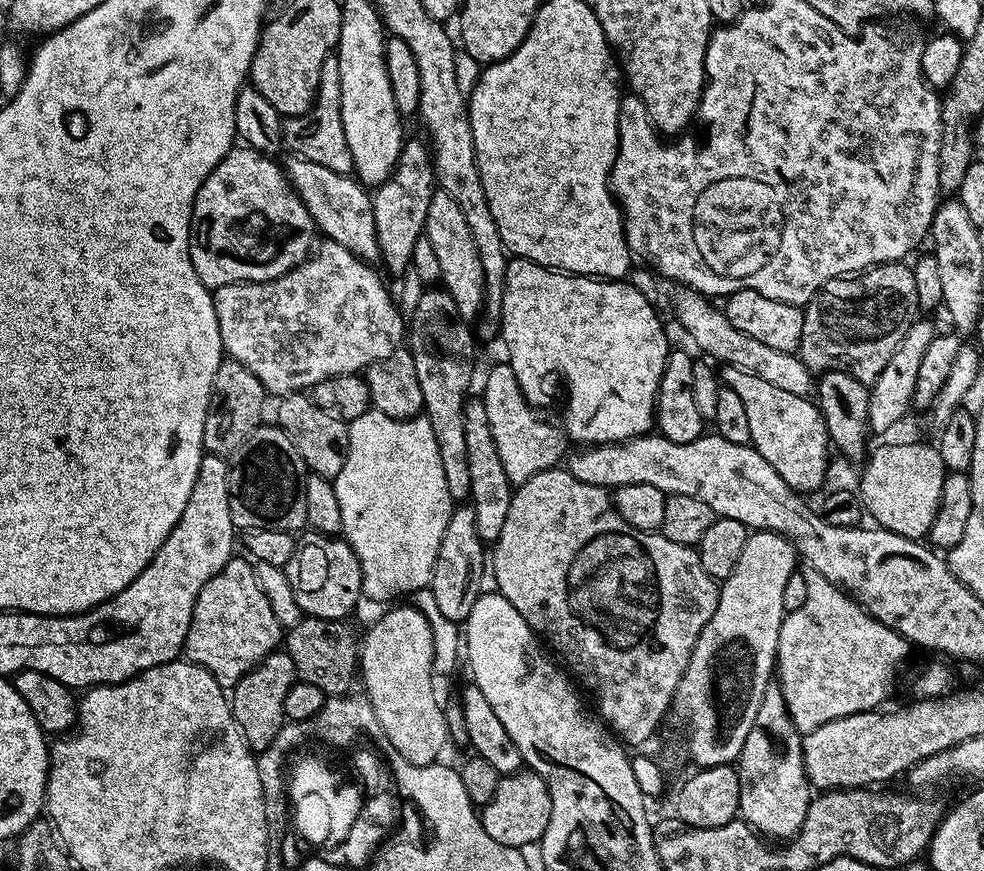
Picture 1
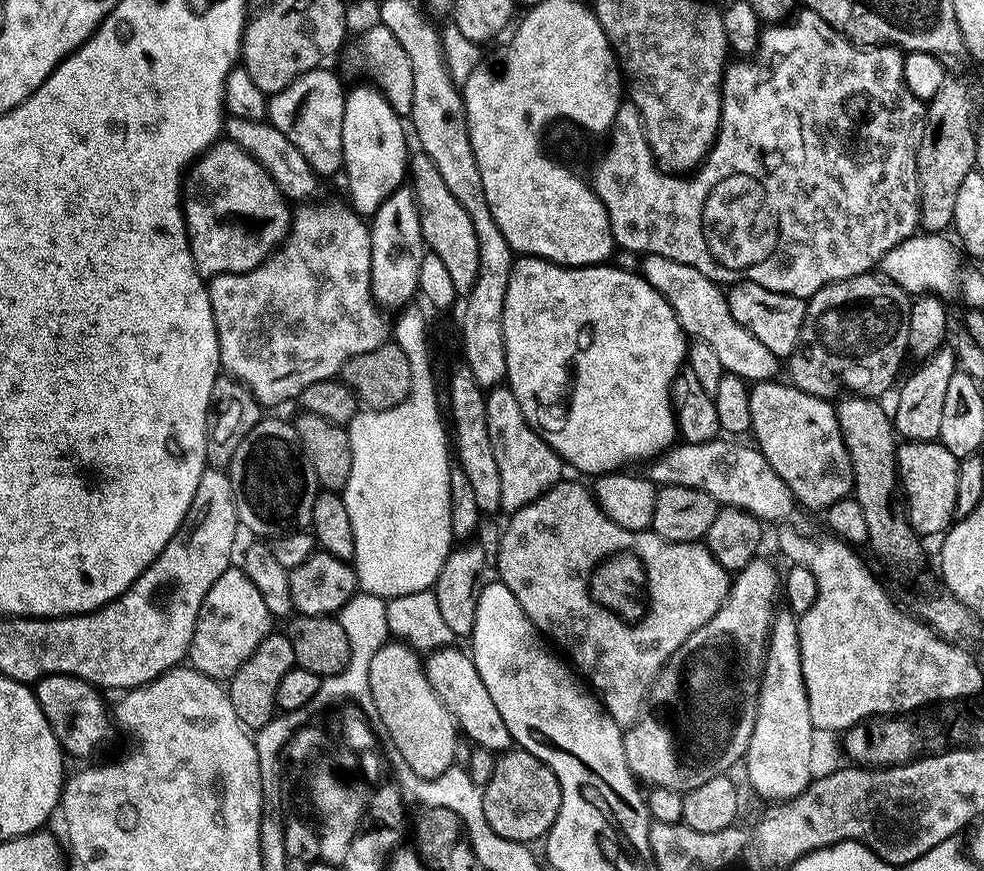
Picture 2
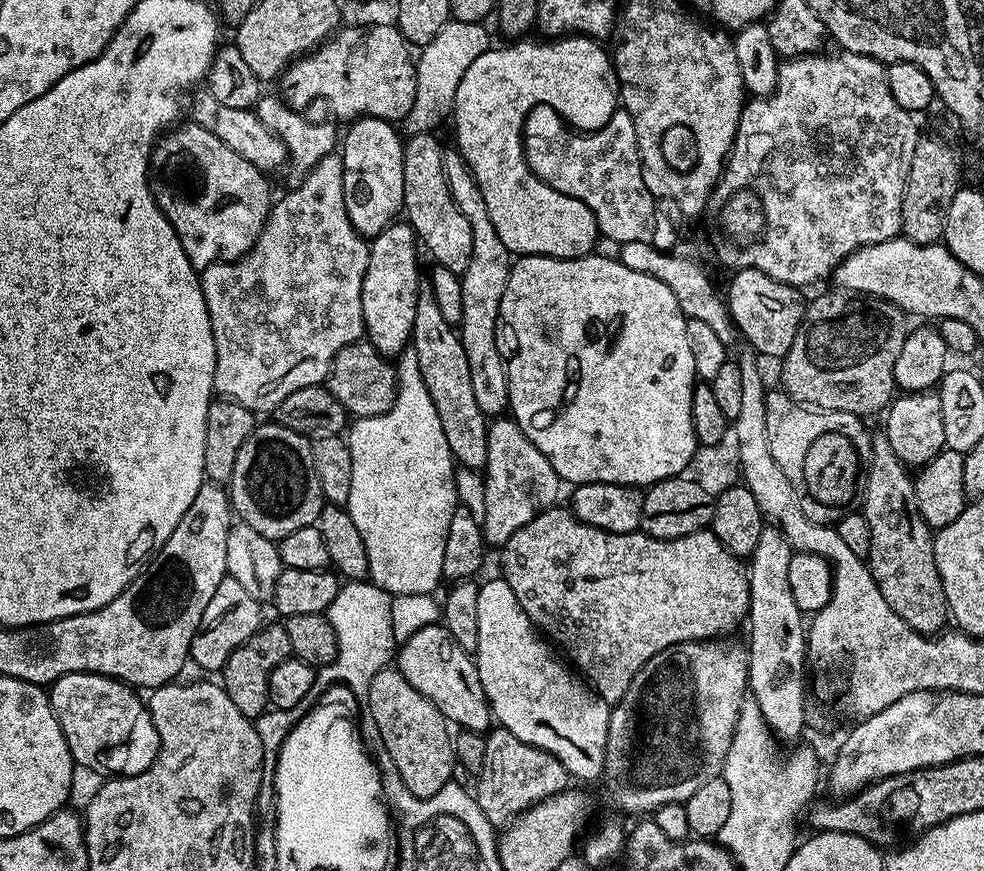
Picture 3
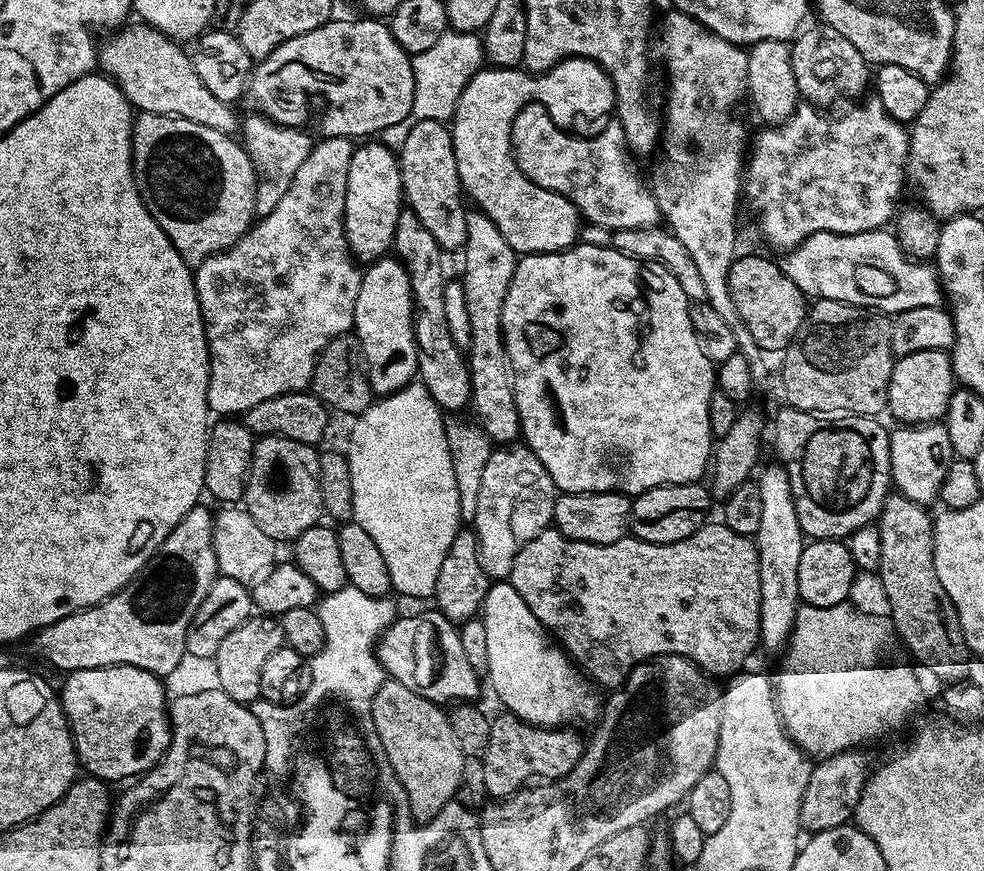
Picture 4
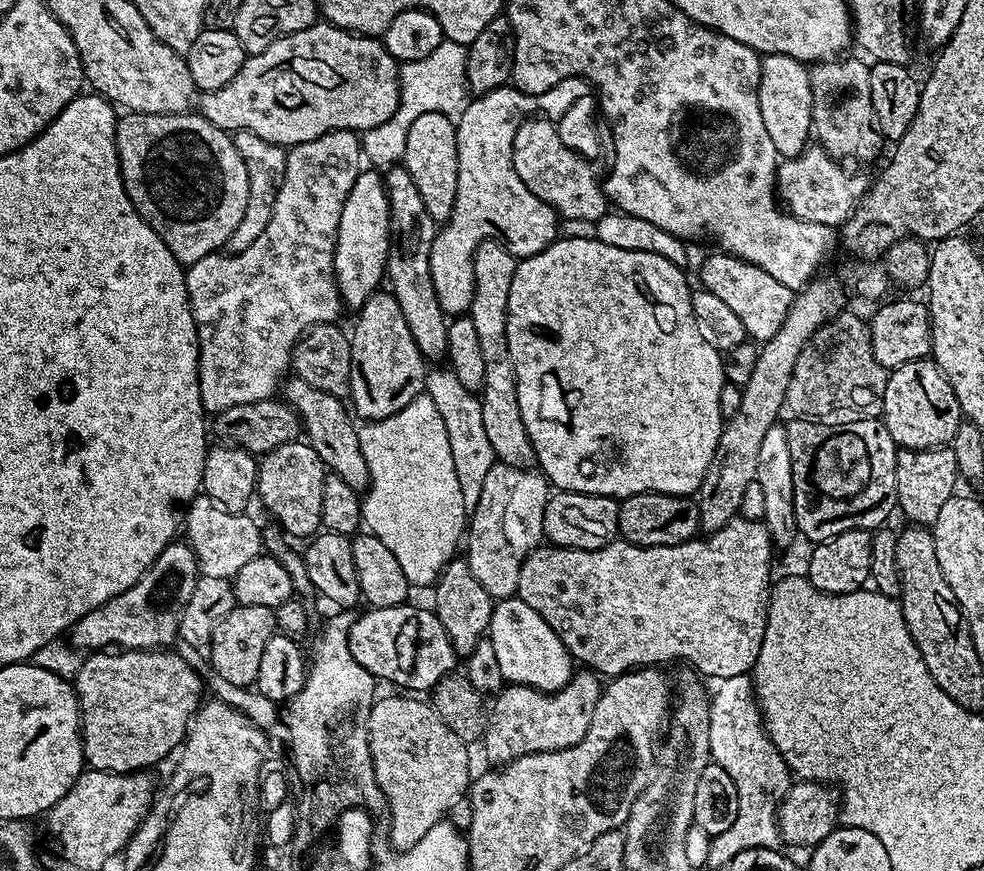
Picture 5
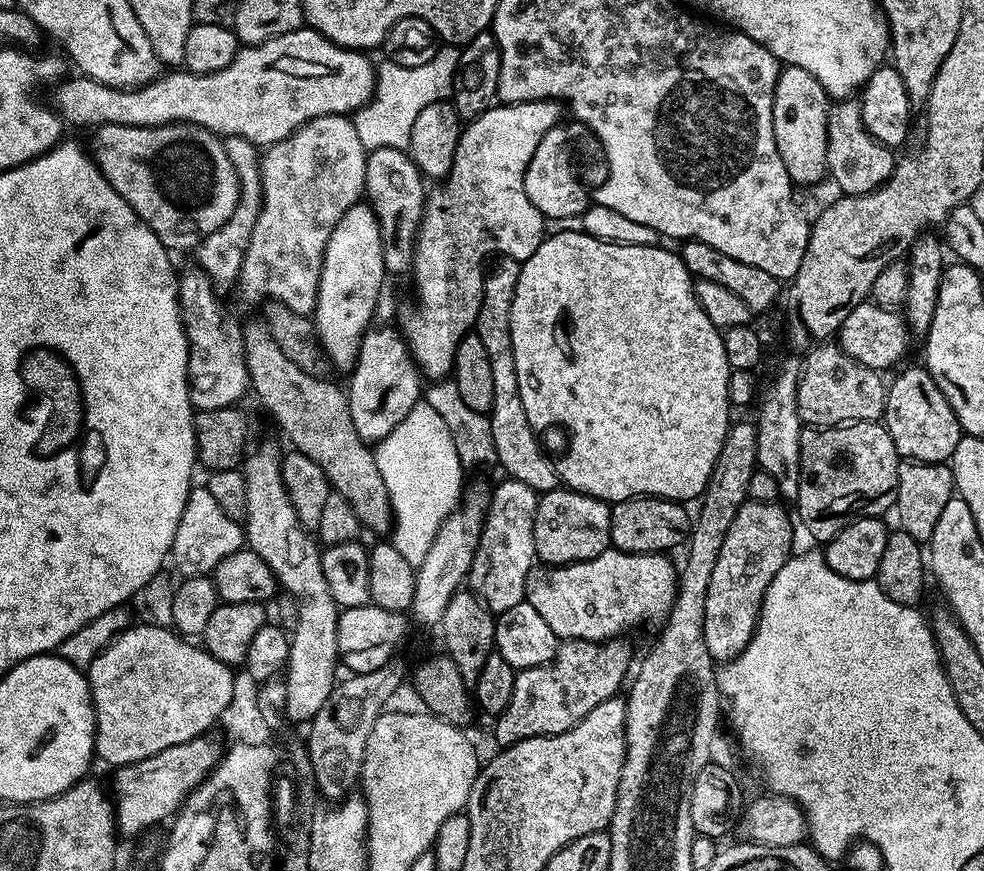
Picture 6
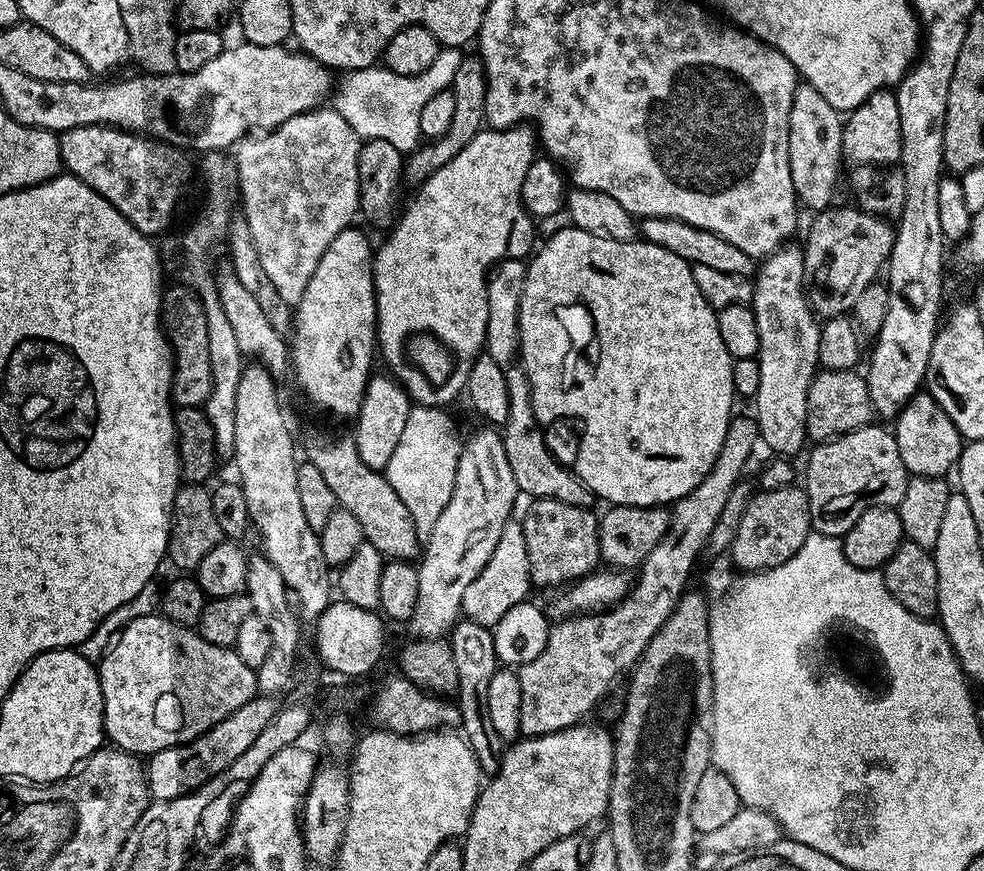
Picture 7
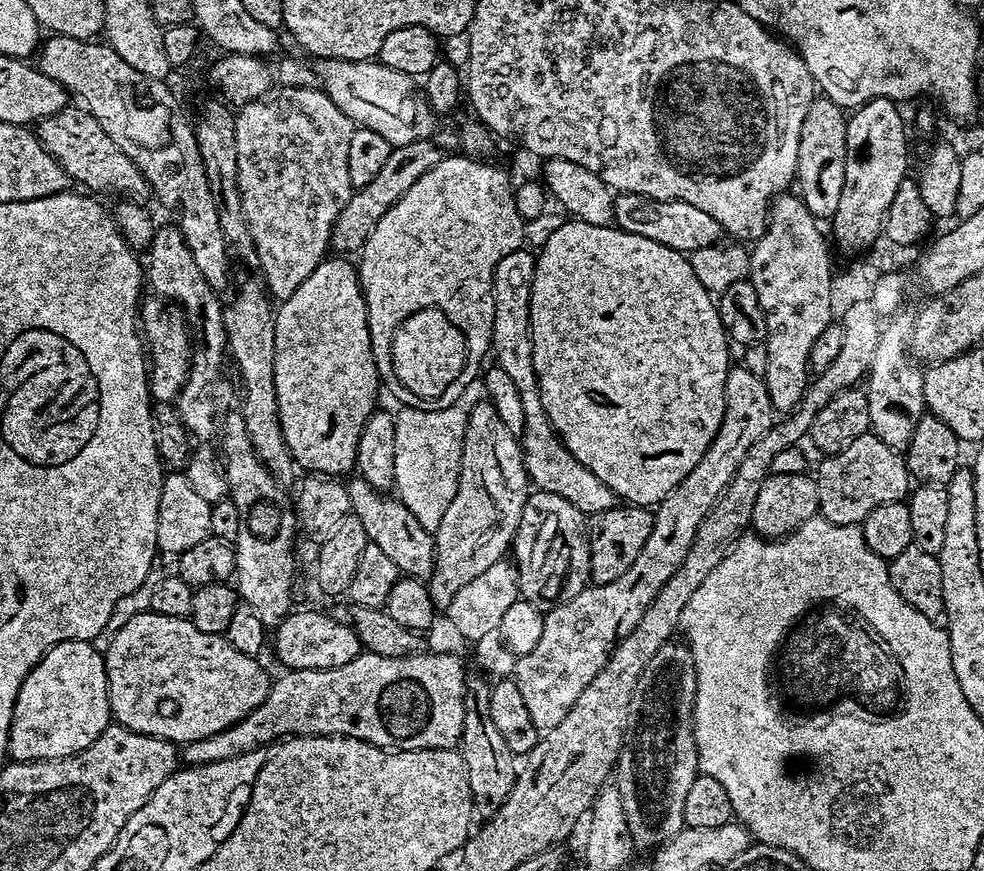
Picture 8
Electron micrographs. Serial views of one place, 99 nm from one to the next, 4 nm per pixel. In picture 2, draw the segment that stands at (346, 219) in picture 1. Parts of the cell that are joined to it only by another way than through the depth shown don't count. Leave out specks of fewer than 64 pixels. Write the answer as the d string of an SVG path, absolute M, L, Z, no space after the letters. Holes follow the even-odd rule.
M228 116L224 121L224 132L227 139L242 150L246 150L246 154L253 156L264 167L270 174L270 178L274 178L278 190L288 201L308 202L315 197L312 195L319 190L320 183L322 183L321 177L312 169L310 162L304 157L304 152L298 150L298 146L294 142L290 142L290 138L286 138L286 134L282 134L282 130L269 124L267 119L251 120L250 118Z

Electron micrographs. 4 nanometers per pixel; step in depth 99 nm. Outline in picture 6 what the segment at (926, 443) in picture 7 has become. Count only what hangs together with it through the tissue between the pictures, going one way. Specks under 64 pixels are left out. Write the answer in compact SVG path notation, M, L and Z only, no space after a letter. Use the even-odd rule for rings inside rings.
M919 367L906 369L893 384L887 385L882 423L901 458L943 464L951 461L954 446L958 446L960 423L954 410L950 410L950 402L946 402L946 394L938 390L938 382L934 382L927 367Z

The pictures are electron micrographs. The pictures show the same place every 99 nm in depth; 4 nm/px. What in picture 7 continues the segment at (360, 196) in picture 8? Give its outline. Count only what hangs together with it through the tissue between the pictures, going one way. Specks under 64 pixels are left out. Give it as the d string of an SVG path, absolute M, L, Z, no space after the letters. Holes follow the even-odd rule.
M465 55L455 71L453 82L450 90L456 99L456 109L454 110L454 122L450 122L450 130L446 134L429 139L421 143L415 151L407 153L404 161L404 178L405 185L419 186L426 182L434 170L442 170L446 162L450 162L463 148L472 141L475 136L485 127L486 121L486 70L484 62L479 55Z

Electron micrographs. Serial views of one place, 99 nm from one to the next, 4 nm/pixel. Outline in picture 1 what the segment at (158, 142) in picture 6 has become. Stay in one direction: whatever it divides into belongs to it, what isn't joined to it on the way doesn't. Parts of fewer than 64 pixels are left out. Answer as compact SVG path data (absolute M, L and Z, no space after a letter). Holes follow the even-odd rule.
M233 147L196 192L190 258L209 290L278 278L308 259L317 243L316 223L292 188L285 169L272 159L254 148Z

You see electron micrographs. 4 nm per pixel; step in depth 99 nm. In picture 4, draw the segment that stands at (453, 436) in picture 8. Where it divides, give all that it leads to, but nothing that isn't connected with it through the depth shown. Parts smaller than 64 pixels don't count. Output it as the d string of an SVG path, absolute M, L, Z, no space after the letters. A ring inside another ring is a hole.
M413 382L402 392L394 392L390 396L377 399L365 412L351 421L352 433L348 436L348 448L346 455L350 466L350 482L354 494L354 506L352 507L352 520L374 538L378 550L386 562L386 570L390 574L390 582L393 589L404 596L428 596L431 597L436 590L438 582L438 570L442 566L442 558L446 558L446 550L450 550L450 542L454 542L457 532L461 531L462 521L459 514L458 485L454 478L454 467L451 461L450 448L447 446L447 430L445 428L446 416L437 408L434 398L426 390L426 386L419 382Z

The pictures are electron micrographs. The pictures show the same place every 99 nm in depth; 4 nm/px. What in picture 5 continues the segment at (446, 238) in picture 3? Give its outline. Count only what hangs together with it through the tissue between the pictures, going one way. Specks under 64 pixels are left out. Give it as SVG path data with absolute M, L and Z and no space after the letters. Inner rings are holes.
M424 113L419 115L407 131L406 152L402 166L414 178L422 203L430 218L443 222L454 210L454 198L458 198L458 138L457 121L446 113Z

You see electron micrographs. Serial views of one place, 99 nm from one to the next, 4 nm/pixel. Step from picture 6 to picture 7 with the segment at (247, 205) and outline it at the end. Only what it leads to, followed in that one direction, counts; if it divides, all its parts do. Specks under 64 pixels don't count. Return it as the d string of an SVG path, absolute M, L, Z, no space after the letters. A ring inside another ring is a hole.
M223 151L203 153L204 174L211 185L208 190L208 201L204 204L204 213L189 228L181 232L169 231L159 241L158 251L163 271L175 283L186 285L196 295L199 311L206 318L208 335L208 365L212 368L212 392L207 404L203 405L208 415L210 426L216 439L216 454L220 458L231 457L234 446L234 398L238 398L238 378L246 367L246 357L238 350L238 338L222 310L216 285L217 269L212 268L212 251L223 245L228 238L228 223L232 221L234 209L234 192L227 188L228 180L236 175L236 166L231 155Z

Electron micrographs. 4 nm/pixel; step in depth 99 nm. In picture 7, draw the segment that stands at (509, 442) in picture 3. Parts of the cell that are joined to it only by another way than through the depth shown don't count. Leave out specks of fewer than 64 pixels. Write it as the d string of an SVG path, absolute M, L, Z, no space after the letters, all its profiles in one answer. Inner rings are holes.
M509 522L502 530L501 540L495 546L489 561L462 595L460 611L467 619L493 629L502 618L502 614L506 614L506 610L529 599L528 588L532 587L530 558L526 558L526 534L523 523Z

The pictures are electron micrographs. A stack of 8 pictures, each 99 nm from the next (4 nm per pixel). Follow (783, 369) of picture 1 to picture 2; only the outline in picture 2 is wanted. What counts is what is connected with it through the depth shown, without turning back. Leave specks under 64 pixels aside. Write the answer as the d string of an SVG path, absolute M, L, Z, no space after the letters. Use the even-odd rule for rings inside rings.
M645 255L638 265L644 280L670 302L678 322L683 326L685 333L692 336L693 341L714 350L718 354L718 362L724 367L725 373L740 376L746 382L770 380L777 375L782 364L781 357L775 356L770 350L750 334L738 322L734 322L734 314L730 314L728 297L725 289L716 284L706 274L702 274L694 266L674 262L665 256Z

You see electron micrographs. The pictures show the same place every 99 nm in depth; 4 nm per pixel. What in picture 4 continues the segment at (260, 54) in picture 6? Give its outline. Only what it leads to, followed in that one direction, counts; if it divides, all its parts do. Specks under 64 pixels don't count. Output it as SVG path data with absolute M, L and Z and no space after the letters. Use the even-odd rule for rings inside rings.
M333 18L328 23L318 26L318 30L310 30L306 34L298 34L298 38L290 38L286 42L282 42L282 46L278 46L266 59L259 61L250 73L246 96L247 99L252 99L252 104L256 107L253 109L261 116L270 117L276 124L298 128L305 123L303 120L308 116L308 99L311 96L321 96L324 99L325 106L328 107L320 116L319 135L321 137L347 136L349 138L357 138L356 136L364 136L360 138L372 138L377 134L381 134L387 127L394 126L395 123L402 122L403 119L407 118L411 114L411 106L414 105L415 82L414 70L412 69L413 57L409 56L406 50L402 50L402 46L398 46L391 27L383 19L364 19L368 20L339 20L339 18Z

